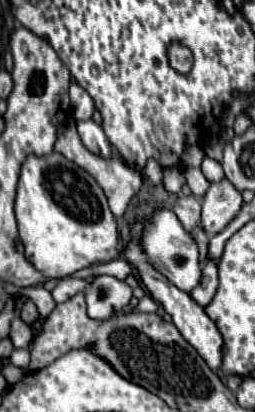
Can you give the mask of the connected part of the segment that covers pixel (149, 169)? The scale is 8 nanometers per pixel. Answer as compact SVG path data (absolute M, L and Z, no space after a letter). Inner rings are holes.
M149 159L147 165L145 165L145 177L147 177L153 185L157 185L157 183L161 183L161 175L163 175L163 167L161 167L155 159Z

